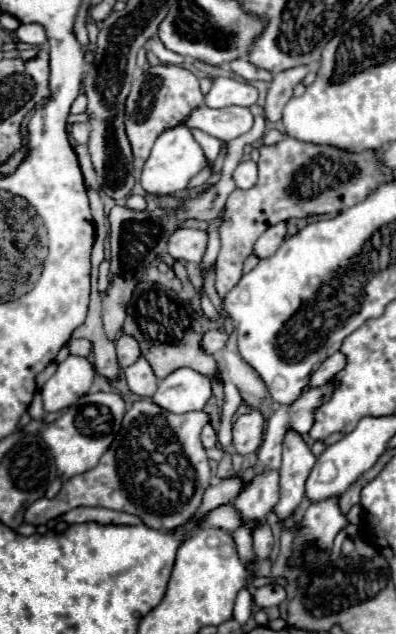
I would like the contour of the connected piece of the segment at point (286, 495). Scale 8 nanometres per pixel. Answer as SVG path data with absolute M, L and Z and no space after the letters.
M288 432L284 440L282 466L280 466L280 500L274 508L280 524L294 514L298 504L304 498L304 482L316 462L316 456L310 452L308 444L300 434Z

